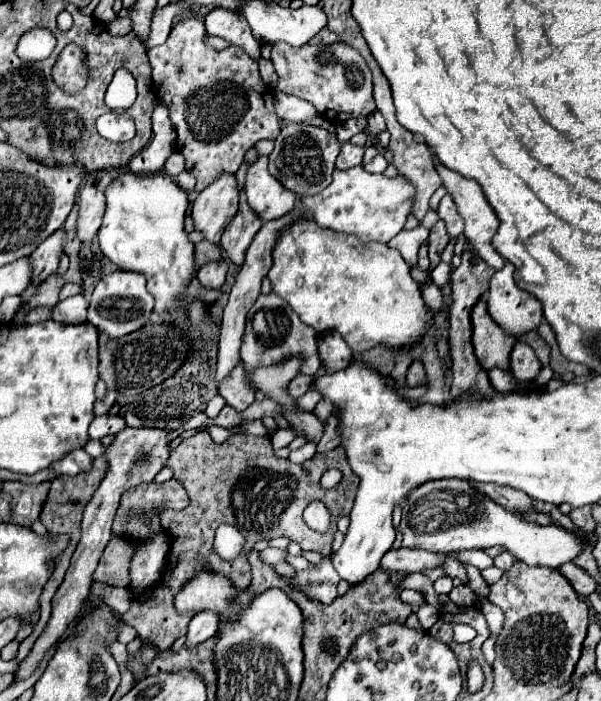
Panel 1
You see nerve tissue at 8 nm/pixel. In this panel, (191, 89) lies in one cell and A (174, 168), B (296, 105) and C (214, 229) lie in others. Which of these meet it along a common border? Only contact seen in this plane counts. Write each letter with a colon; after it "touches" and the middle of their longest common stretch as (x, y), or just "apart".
A: touches (183, 158)
B: touches (274, 106)
C: touches (216, 179)

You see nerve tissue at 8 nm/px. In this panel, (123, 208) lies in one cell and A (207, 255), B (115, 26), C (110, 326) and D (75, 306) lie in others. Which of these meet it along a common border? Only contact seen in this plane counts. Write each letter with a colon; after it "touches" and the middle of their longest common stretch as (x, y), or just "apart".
A: touches (193, 258)
B: apart
C: touches (145, 283)
D: apart

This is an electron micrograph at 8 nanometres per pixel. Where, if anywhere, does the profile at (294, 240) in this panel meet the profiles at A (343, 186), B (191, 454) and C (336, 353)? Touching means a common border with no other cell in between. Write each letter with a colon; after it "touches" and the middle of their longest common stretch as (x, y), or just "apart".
A: touches (346, 232)
B: apart
C: touches (340, 336)

